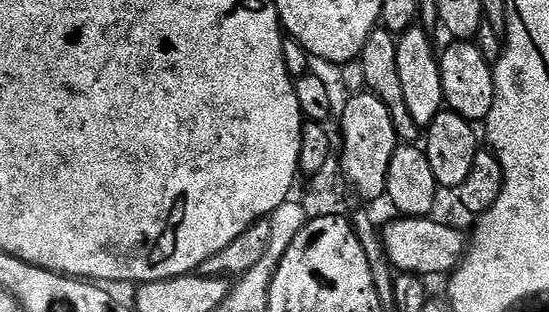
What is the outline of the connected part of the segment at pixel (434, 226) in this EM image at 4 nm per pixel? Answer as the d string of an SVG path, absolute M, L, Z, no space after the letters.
M394 217L394 222L384 224L380 231L382 242L386 248L386 256L394 271L402 274L429 274L452 275L453 271L461 265L467 249L467 234L456 230L453 226L444 226L436 222L436 217L406 218Z

